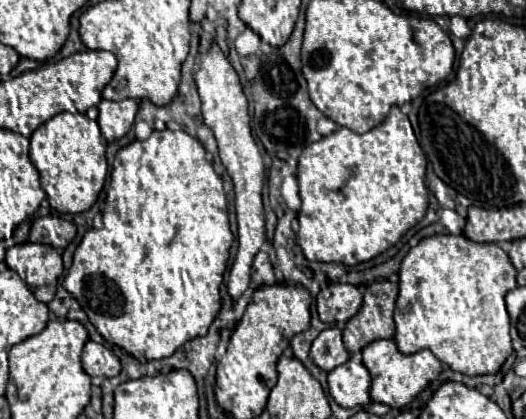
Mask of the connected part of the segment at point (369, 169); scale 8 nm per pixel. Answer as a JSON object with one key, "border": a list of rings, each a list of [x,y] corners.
{"border":[[[397,106],[389,110],[387,118],[379,126],[365,134],[357,134],[349,128],[337,128],[319,142],[305,146],[303,154],[299,156],[297,172],[299,194],[303,202],[301,210],[297,212],[297,242],[305,258],[355,266],[389,250],[427,212],[426,170],[427,158],[417,142],[409,118]]]}

